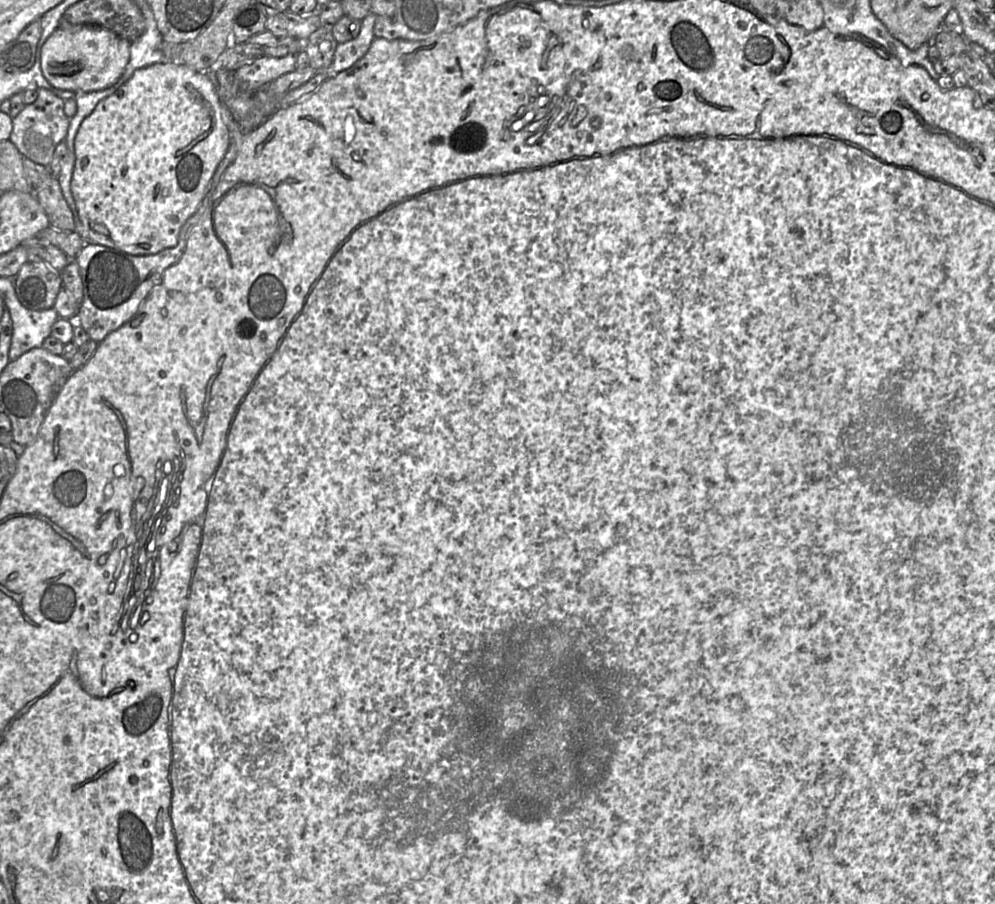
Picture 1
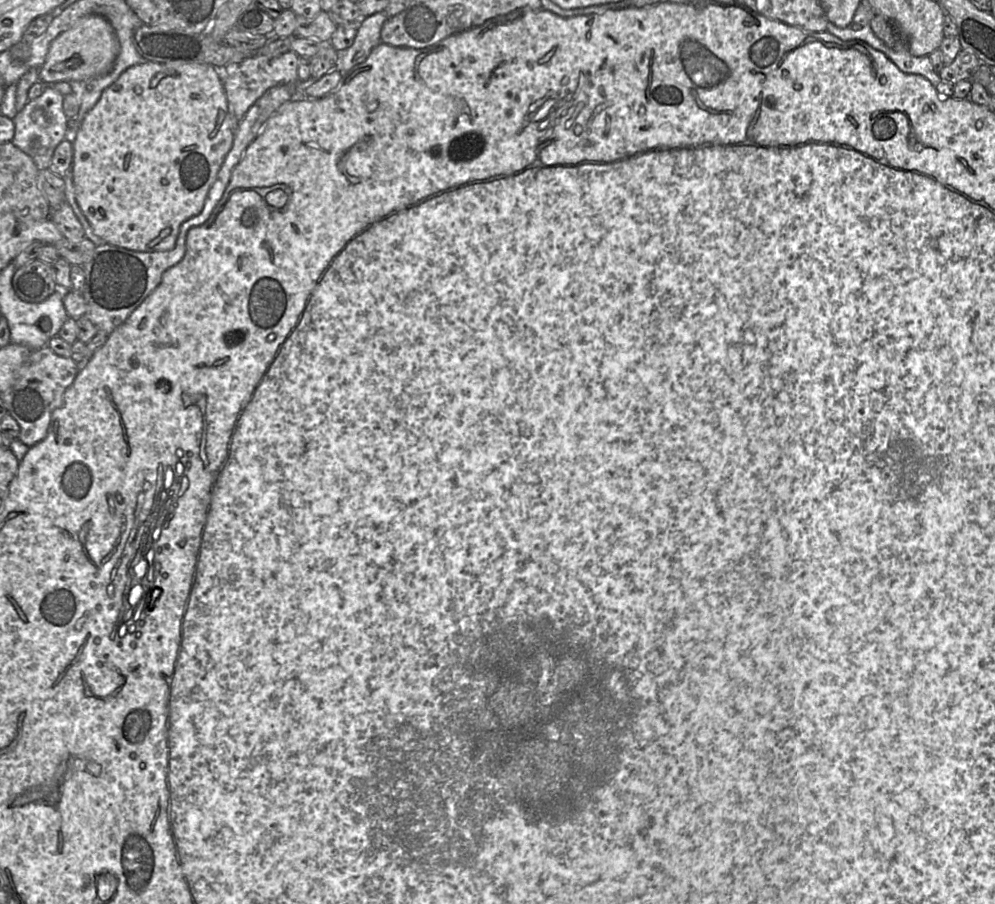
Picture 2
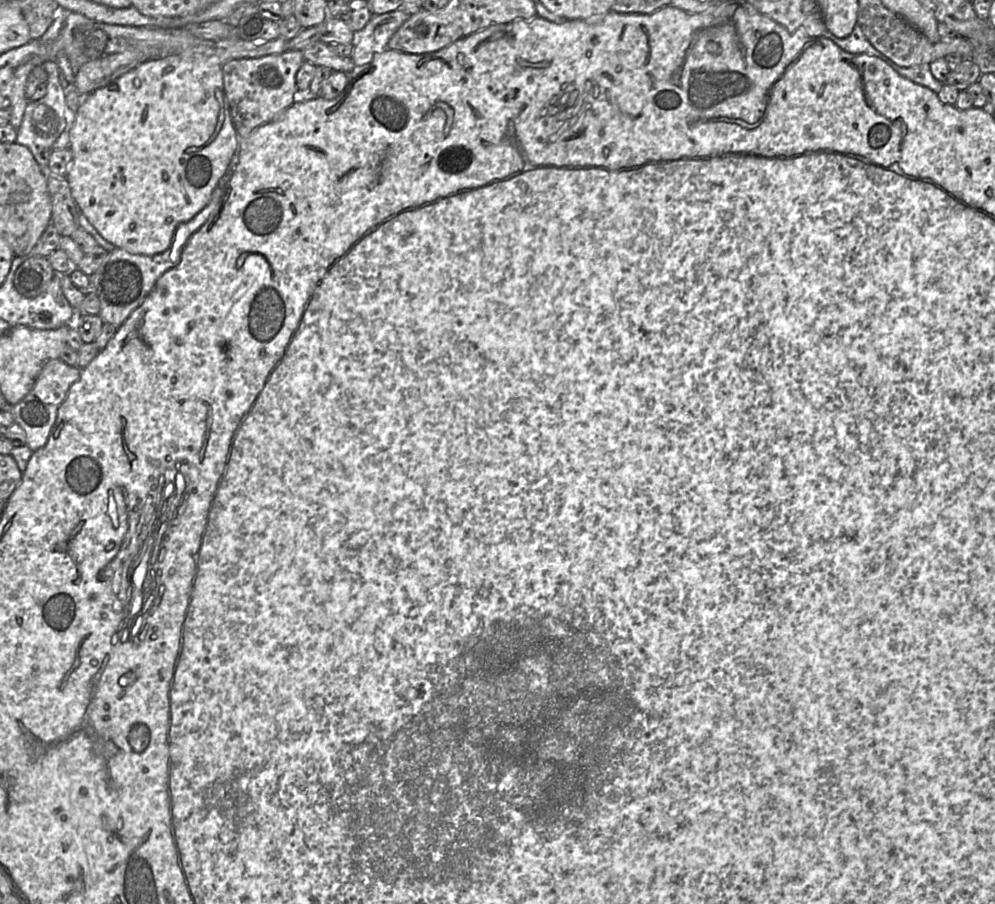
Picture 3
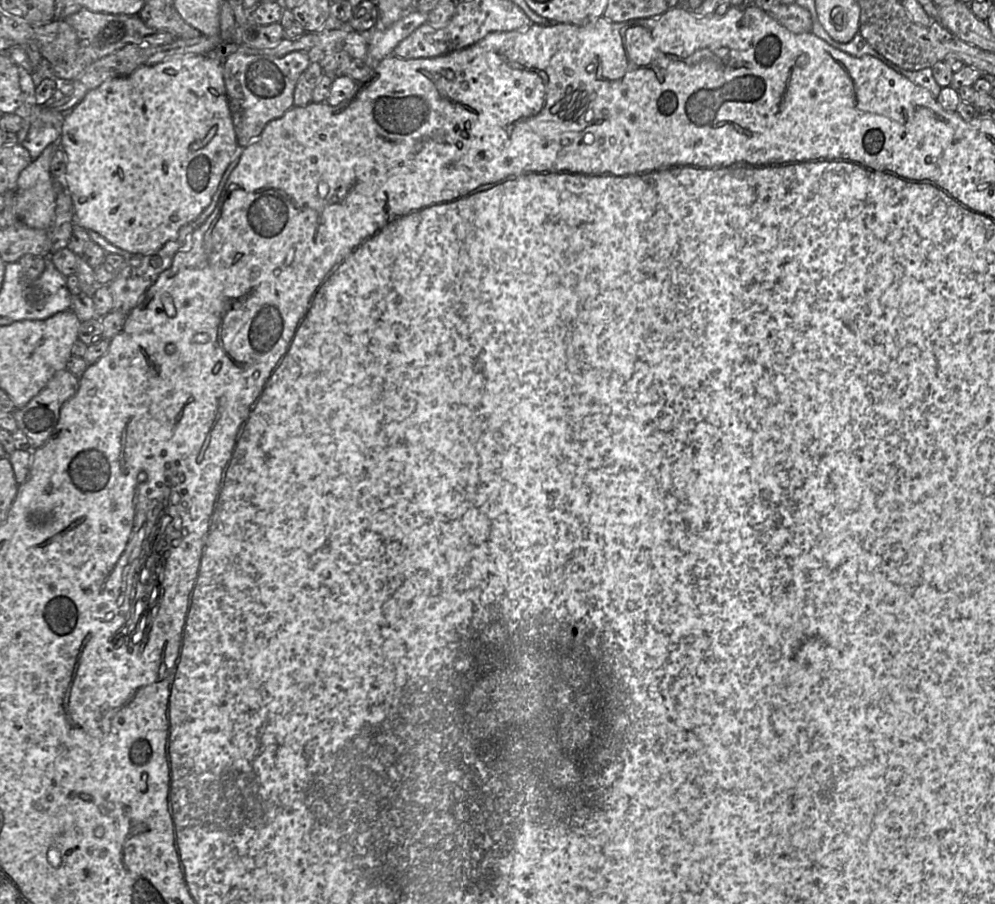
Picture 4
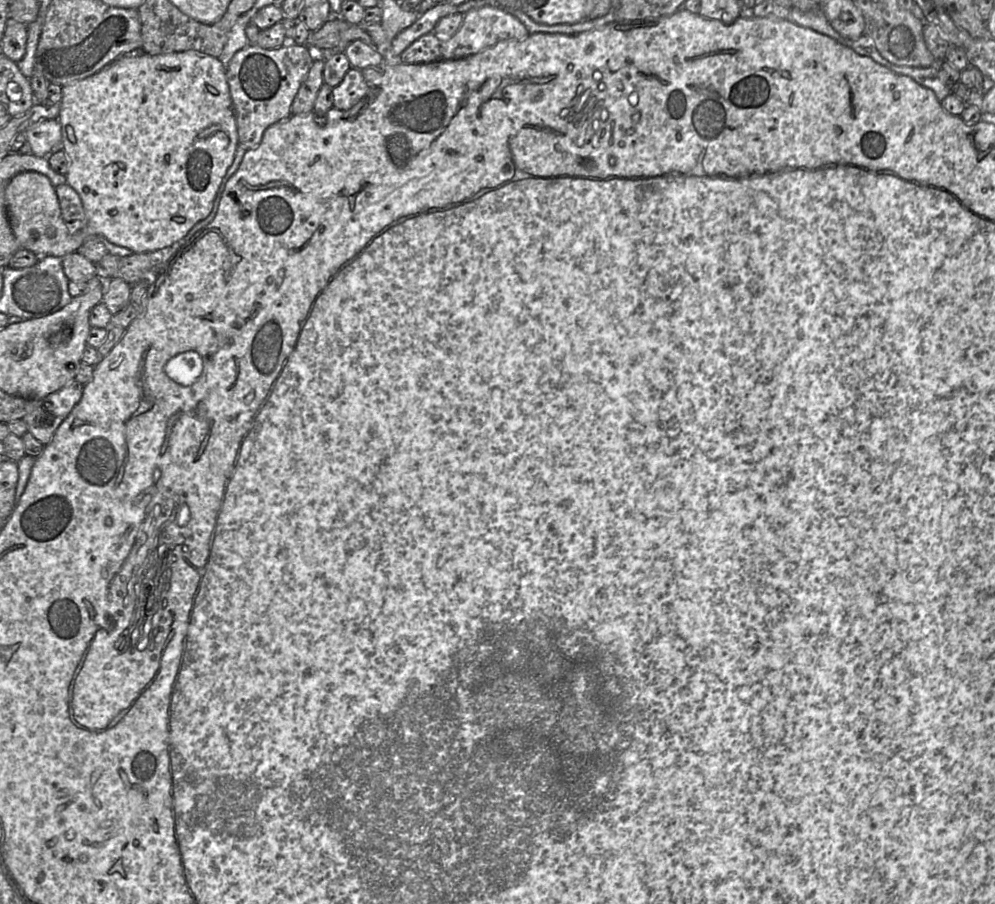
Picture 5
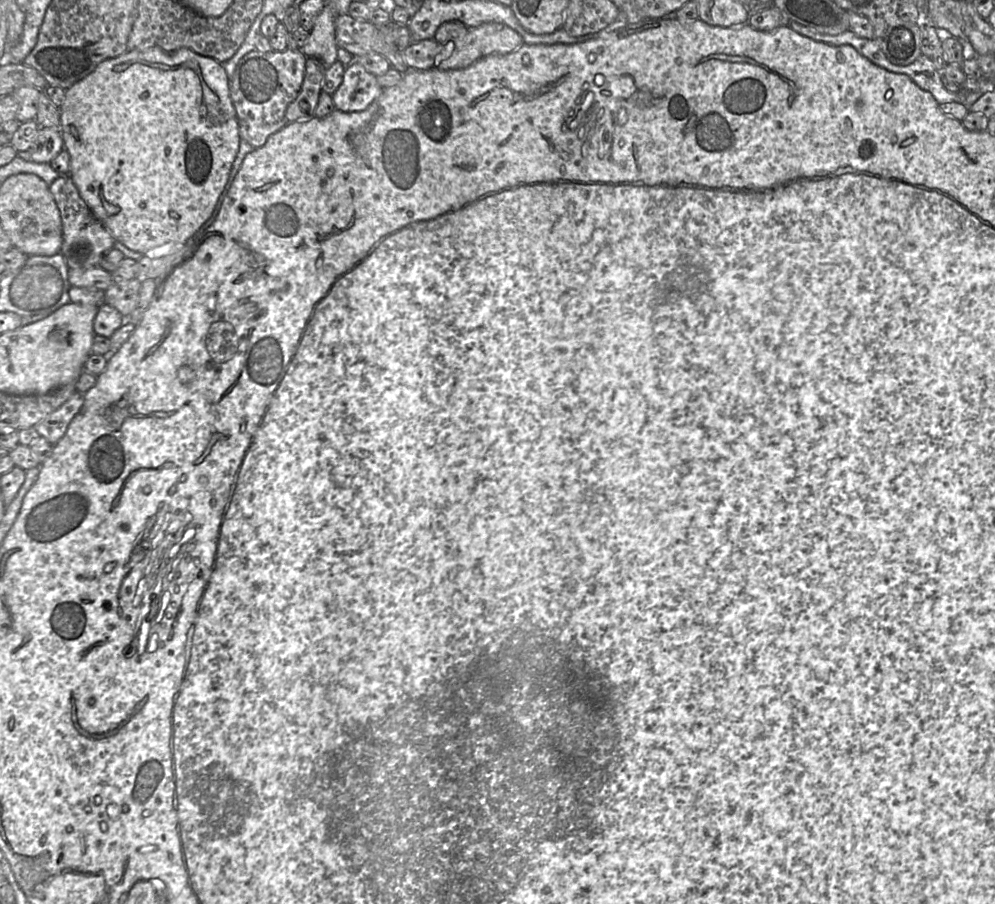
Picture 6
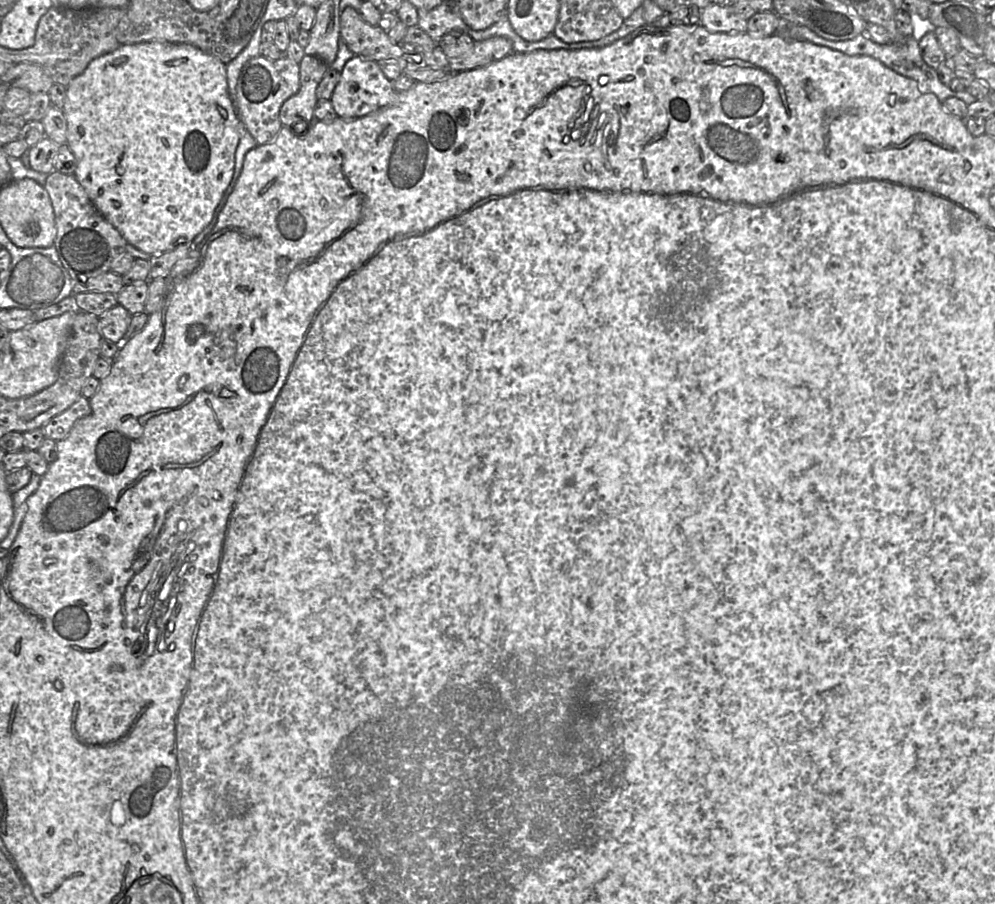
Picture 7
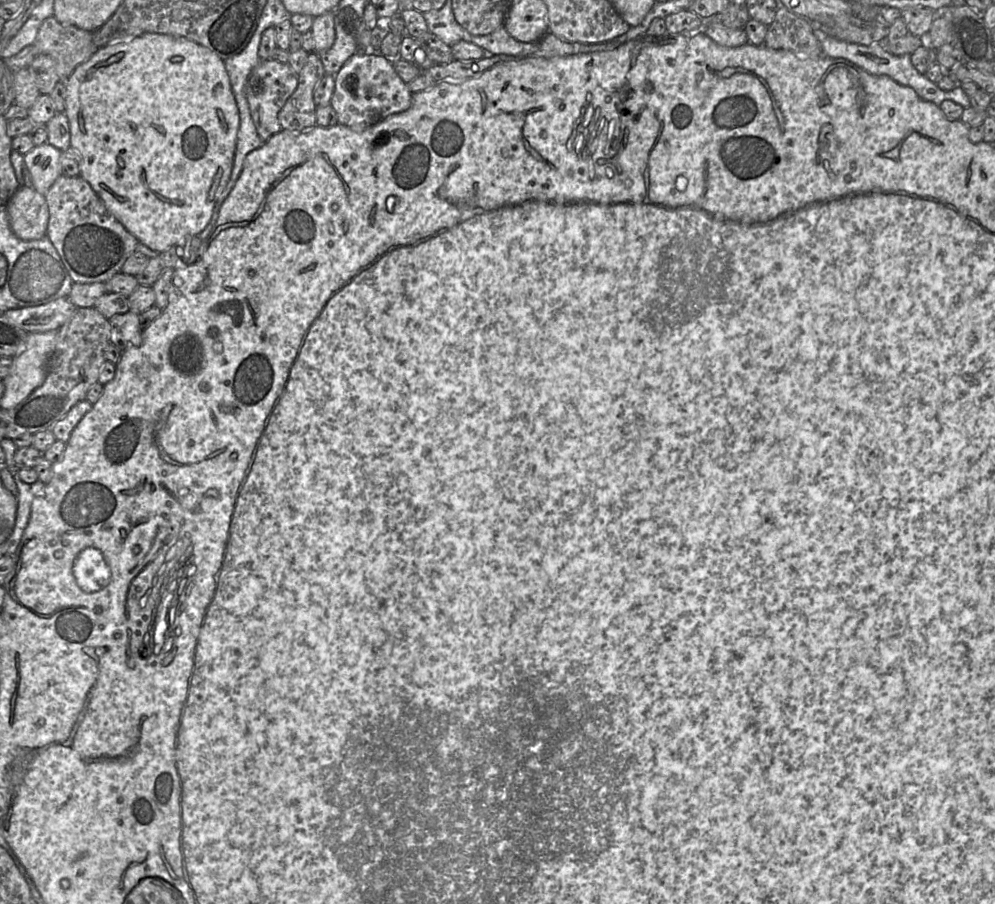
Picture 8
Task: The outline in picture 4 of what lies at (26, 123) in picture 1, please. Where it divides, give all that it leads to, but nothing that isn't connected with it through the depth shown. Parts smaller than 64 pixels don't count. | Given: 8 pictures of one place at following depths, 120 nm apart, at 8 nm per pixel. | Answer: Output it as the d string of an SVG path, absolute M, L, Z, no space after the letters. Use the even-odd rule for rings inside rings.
M36 104L31 108L30 127L21 145L28 150L32 161L36 160L48 145L58 143L65 114L45 104Z

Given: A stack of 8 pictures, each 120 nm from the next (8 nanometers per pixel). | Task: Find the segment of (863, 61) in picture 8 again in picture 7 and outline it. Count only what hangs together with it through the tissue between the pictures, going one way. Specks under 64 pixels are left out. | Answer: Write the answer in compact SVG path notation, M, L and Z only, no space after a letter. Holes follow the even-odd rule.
M796 26L796 40L807 41L814 45L828 47L832 50L842 52L849 56L867 55L873 57L896 73L915 80L921 92L934 94L940 102L943 102L950 97L958 98L967 105L970 105L976 101L976 98L972 96L968 91L964 90L954 92L949 88L949 86L944 85L939 80L936 70L934 68L931 68L924 62L919 49L918 41L911 36L907 37L904 43L889 43L883 45L873 42L865 34L858 35L851 40L830 41L819 37L807 27Z

